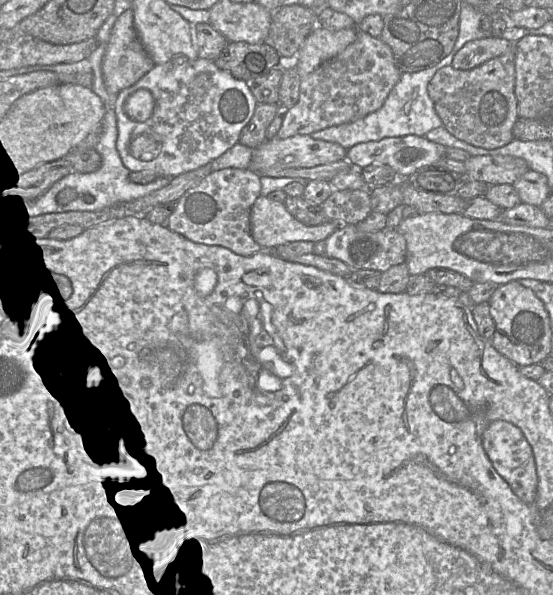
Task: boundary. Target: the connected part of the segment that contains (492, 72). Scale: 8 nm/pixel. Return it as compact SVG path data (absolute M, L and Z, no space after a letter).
M514 46L506 53L469 70L456 69L452 65L440 68L428 83L427 90L443 126L453 136L476 147L495 149L509 144L514 139L513 127L519 118L515 78Z

